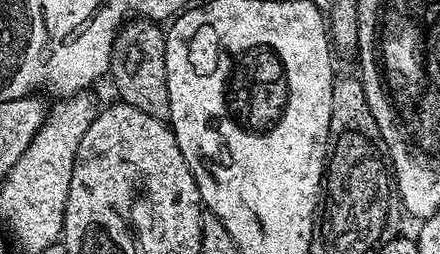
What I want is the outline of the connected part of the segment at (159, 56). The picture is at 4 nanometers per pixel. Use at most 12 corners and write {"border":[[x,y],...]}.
{"border":[[124,24],[110,76],[118,100],[153,119],[170,115],[164,30]]}

